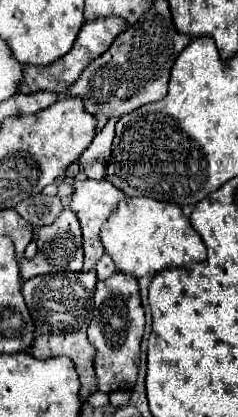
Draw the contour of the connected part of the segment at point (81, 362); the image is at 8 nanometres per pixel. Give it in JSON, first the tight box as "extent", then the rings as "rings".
{"extent":[22,272,96,396],"rings":[[[58,272],[30,278],[22,284],[22,296],[34,320],[34,340],[26,350],[34,358],[50,358],[50,356],[68,356],[72,358],[76,372],[80,376],[80,394],[88,396],[96,392],[96,378],[94,378],[94,356],[96,350],[86,338],[86,328],[92,318],[92,294],[96,286],[94,272]]]}

